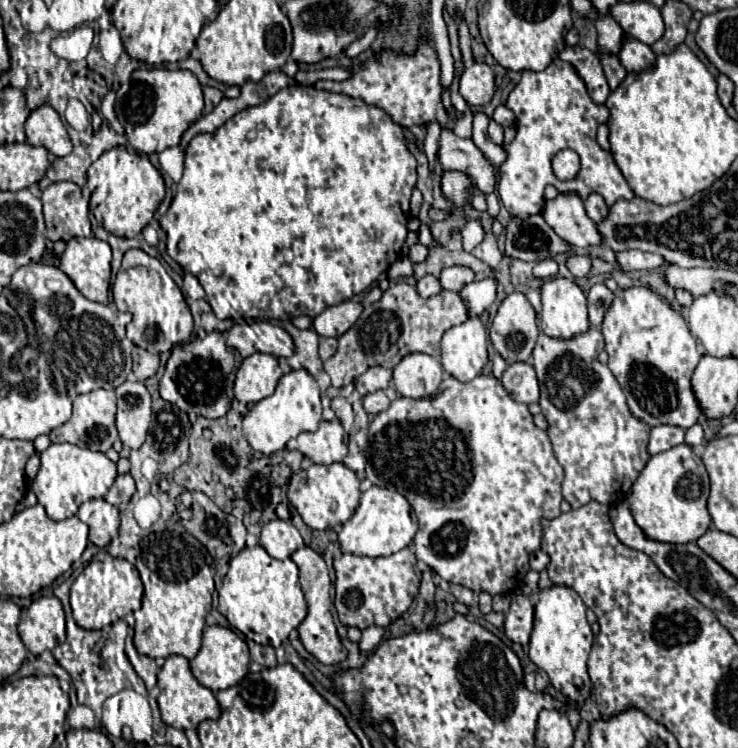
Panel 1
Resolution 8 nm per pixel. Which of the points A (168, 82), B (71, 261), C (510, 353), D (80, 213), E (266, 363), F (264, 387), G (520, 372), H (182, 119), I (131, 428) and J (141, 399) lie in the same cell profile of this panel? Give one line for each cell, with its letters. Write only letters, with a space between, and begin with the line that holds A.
A H
B
C
D
E F
G
I J

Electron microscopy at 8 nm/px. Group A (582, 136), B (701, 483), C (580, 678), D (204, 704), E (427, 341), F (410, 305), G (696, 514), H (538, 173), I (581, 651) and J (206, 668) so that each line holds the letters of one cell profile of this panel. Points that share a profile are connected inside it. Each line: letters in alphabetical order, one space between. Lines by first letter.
A H
B G
C I
D
E F
J

